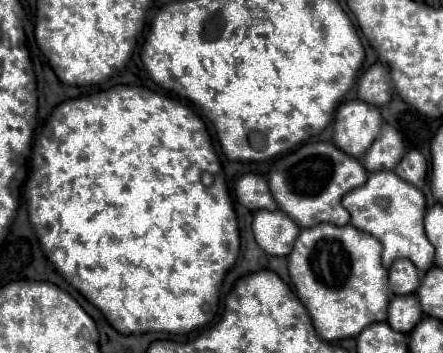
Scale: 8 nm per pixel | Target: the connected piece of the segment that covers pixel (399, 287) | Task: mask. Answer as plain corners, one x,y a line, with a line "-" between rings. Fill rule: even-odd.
396,260
390,268
390,292
392,294
414,294
420,282
420,274
410,260

